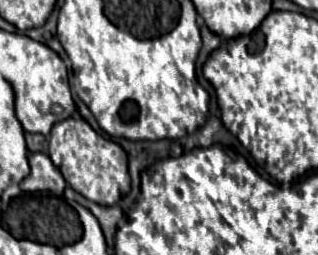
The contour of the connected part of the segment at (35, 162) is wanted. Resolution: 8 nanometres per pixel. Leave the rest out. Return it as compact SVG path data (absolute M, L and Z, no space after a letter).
M35 152L29 156L31 174L25 178L19 188L23 192L51 192L55 196L61 196L65 190L65 178L57 170L57 166L51 162L51 158L45 152Z

